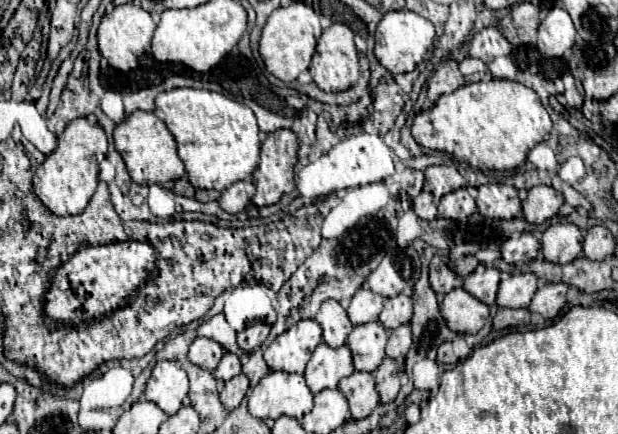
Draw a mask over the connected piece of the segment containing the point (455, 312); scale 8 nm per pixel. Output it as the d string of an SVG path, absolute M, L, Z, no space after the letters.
M455 288L441 300L441 314L453 332L477 334L489 318L489 306L473 298L467 290Z

